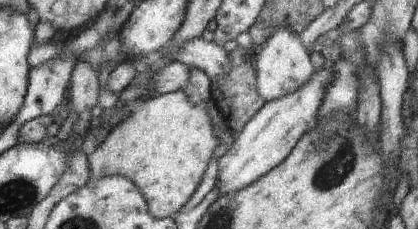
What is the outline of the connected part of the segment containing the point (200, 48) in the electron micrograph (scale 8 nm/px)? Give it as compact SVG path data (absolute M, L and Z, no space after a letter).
M201 37L184 42L180 48L176 48L174 61L204 70L210 81L224 76L224 72L228 74L230 70L230 58L223 46L207 42Z

